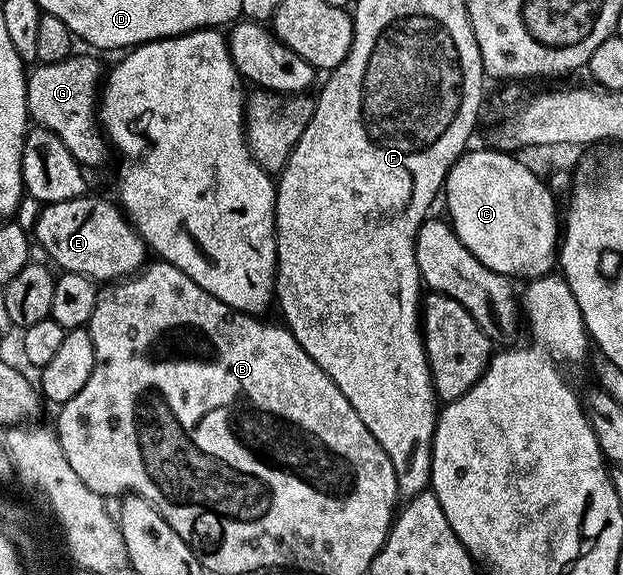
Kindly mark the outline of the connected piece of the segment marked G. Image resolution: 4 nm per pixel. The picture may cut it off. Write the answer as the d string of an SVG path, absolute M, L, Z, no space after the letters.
M72 55L63 61L49 63L48 65L39 63L34 66L35 70L27 73L27 115L28 118L38 128L53 131L65 147L69 147L69 155L77 159L80 166L99 165L109 154L109 142L99 124L97 116L97 102L101 92L101 82L105 77L105 69L99 66L99 61L95 57L78 57Z

